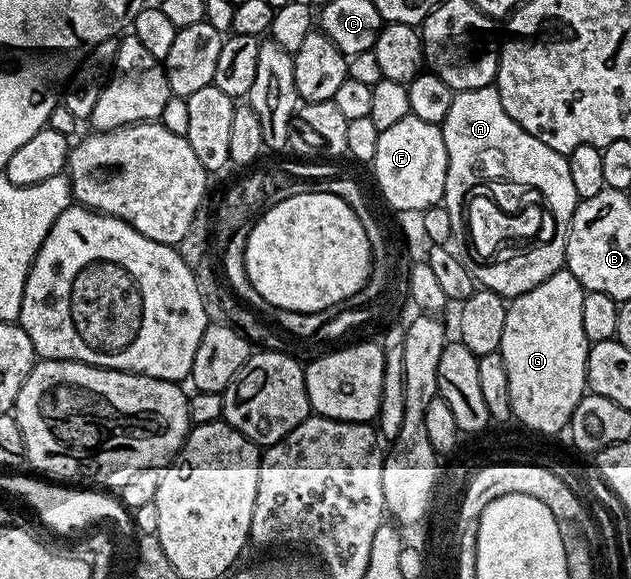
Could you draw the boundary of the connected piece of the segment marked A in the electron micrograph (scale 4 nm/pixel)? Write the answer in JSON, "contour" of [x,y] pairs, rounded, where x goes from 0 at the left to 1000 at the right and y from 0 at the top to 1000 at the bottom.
{"contour":[[[783,149],[721,159],[716,183],[710,183],[710,197],[697,219],[704,252],[710,259],[710,294],[700,352],[712,363],[712,375],[716,377],[716,390],[721,396],[731,389],[726,363],[732,332],[775,313],[780,297],[796,297],[843,314],[848,330],[856,333],[881,383],[878,420],[854,428],[853,435],[840,435],[840,440],[829,440],[826,447],[769,454],[764,459],[737,442],[732,446],[735,466],[742,466],[742,473],[748,473],[748,480],[762,496],[792,508],[797,515],[837,508],[837,501],[849,501],[849,494],[875,480],[875,473],[892,468],[897,454],[897,406],[903,396],[903,378],[918,349],[913,321],[906,314],[906,299],[900,295],[897,269],[875,259],[875,252],[862,252],[856,238],[843,238],[843,231],[837,231],[824,216],[811,211],[811,204],[805,204],[792,176],[789,154]]]}

